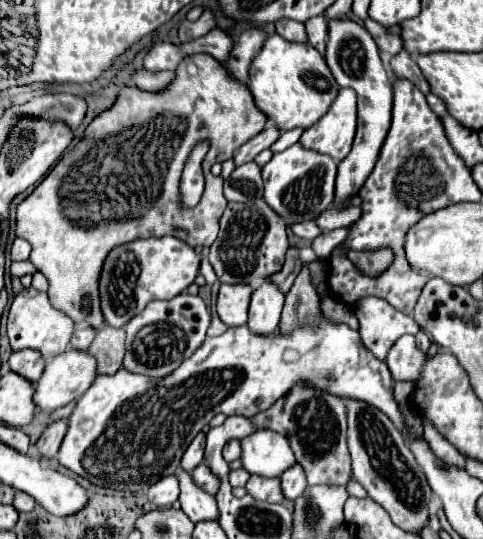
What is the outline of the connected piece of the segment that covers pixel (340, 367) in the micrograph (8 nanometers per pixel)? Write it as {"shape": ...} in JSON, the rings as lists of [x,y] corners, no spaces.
{"shape":[[[323,319],[319,329],[315,331],[303,327],[289,337],[255,337],[243,325],[227,329],[221,337],[207,337],[189,359],[185,359],[173,373],[161,379],[129,373],[125,367],[121,367],[115,375],[99,375],[89,387],[89,391],[77,401],[77,407],[69,417],[69,429],[59,449],[59,463],[99,487],[143,491],[161,477],[173,475],[177,471],[179,461],[193,437],[205,425],[209,425],[209,421],[217,413],[245,417],[255,415],[257,411],[271,407],[299,379],[309,381],[311,385],[321,387],[339,397],[367,401],[369,405],[381,409],[401,433],[405,429],[405,415],[401,413],[401,407],[393,397],[391,371],[385,361],[377,361],[377,357],[373,357],[373,353],[369,353],[369,349],[361,345],[361,337],[357,331],[351,331],[347,325],[335,325]]]}

